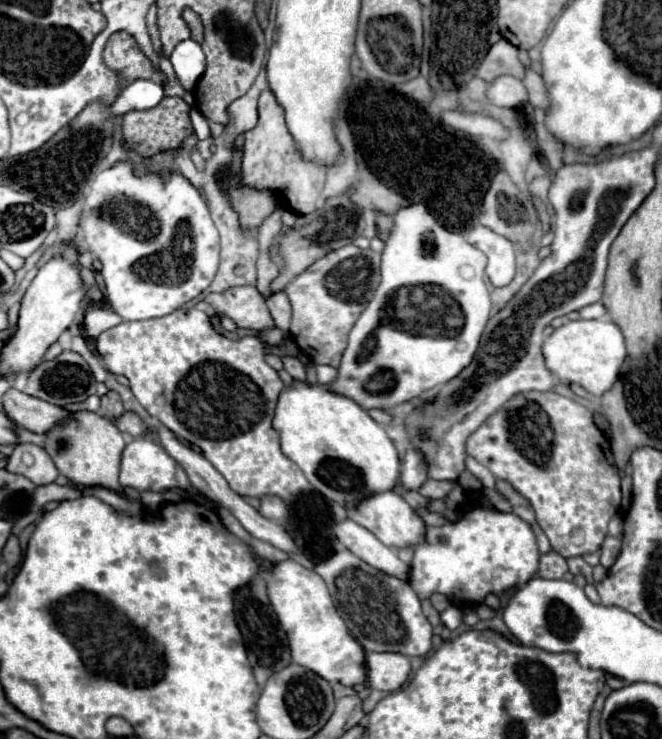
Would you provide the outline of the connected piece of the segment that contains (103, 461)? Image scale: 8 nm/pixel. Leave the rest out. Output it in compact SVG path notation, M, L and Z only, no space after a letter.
M76 411L70 415L66 425L56 425L46 433L46 453L52 457L58 471L68 477L72 483L80 483L86 487L106 487L112 491L120 491L118 475L120 475L120 459L126 447L124 435L116 429L116 425L90 411Z

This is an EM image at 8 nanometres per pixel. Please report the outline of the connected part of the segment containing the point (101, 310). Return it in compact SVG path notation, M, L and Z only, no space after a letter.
M92 307L86 311L84 321L82 321L82 329L88 337L98 337L100 333L104 333L106 329L118 325L122 319L106 307Z

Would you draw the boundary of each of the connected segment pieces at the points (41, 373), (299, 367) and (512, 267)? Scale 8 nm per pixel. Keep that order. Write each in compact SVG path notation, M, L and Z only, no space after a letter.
M64 351L64 353L60 353L56 359L44 361L40 367L36 367L36 369L30 373L28 383L26 383L26 387L24 387L24 393L32 395L32 397L38 397L38 399L42 399L42 401L60 405L60 407L68 407L68 405L80 403L80 401L84 401L86 397L94 395L94 393L96 393L96 379L92 377L88 363L86 363L78 353L74 353L74 351Z
M282 357L282 363L284 363L284 369L298 381L306 381L306 371L304 371L304 365L298 361L298 357Z
M476 227L470 243L478 247L486 257L486 275L494 287L506 287L514 279L516 273L516 251L514 245L502 237L490 231L488 227Z

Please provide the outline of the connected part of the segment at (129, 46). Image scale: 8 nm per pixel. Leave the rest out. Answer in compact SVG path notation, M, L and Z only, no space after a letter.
M118 31L110 37L110 41L106 45L106 51L104 51L104 59L112 69L120 71L122 87L128 85L134 79L140 79L140 77L152 79L156 83L166 81L164 73L152 69L152 63L138 49L136 41L124 31Z

